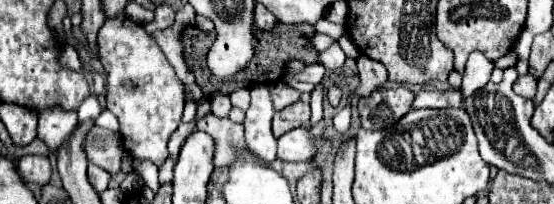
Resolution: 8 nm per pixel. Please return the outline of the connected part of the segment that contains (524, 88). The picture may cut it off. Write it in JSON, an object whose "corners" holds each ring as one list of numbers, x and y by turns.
{"corners":[[531,75,519,76,513,85,513,91,525,99,533,99,537,89,537,80]]}

